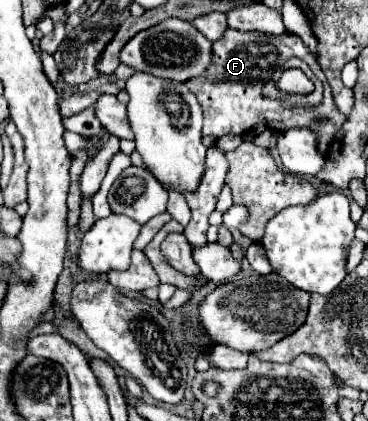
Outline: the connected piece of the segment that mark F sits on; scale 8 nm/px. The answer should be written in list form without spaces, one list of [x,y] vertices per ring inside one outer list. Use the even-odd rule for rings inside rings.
[[[226,29],[226,33],[212,45],[212,67],[208,67],[208,75],[200,75],[188,81],[188,87],[196,93],[198,101],[204,109],[204,127],[202,137],[224,137],[224,135],[244,135],[252,131],[256,125],[266,125],[276,133],[284,133],[294,127],[310,128],[318,137],[318,147],[322,153],[328,151],[328,143],[332,143],[346,120],[342,113],[336,111],[328,81],[322,69],[316,63],[316,57],[308,51],[308,47],[290,33],[284,35],[264,35],[264,33],[240,33],[234,29]],[[290,57],[298,57],[310,65],[314,75],[324,83],[324,99],[316,107],[286,107],[280,101],[270,101],[262,95],[262,87],[272,79],[272,73],[282,69],[282,63]],[[324,117],[324,125],[312,123],[312,119]]]

